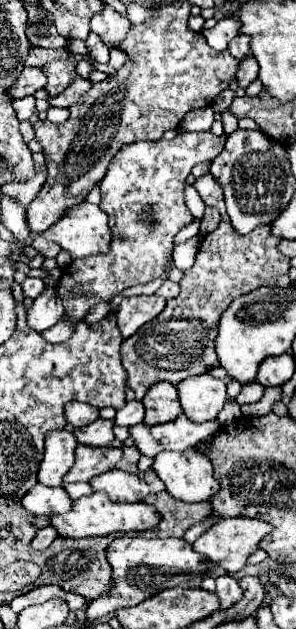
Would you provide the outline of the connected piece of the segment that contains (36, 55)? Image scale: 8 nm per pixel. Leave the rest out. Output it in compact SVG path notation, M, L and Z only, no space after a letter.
M32 47L30 55L26 59L26 65L34 65L34 67L42 67L44 63L52 61L52 59L66 59L68 57L68 49L62 51L52 51L52 49L40 49L40 47Z

